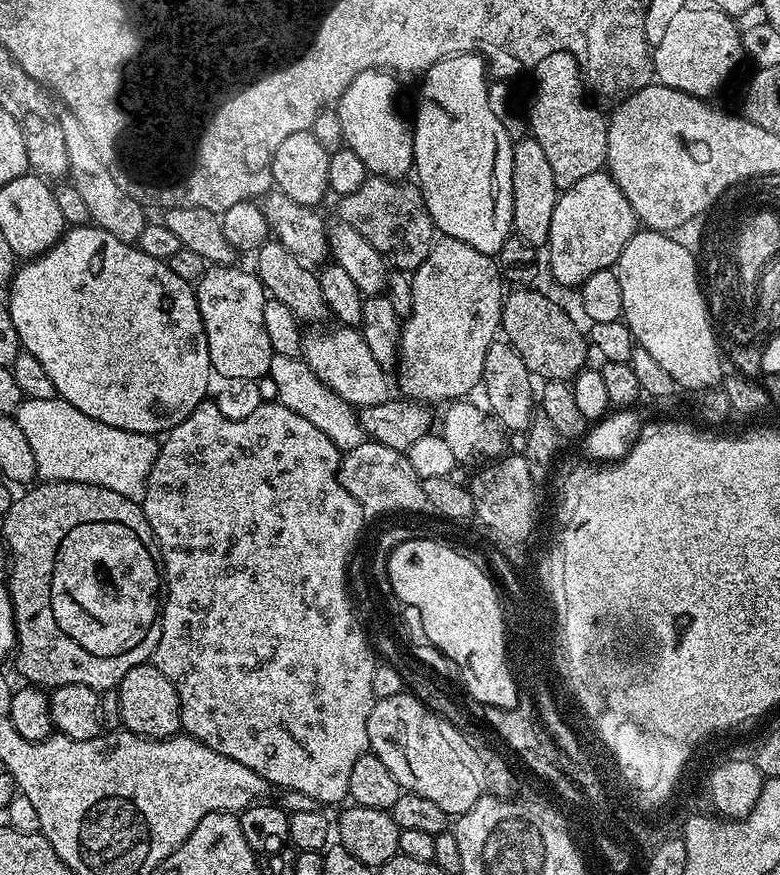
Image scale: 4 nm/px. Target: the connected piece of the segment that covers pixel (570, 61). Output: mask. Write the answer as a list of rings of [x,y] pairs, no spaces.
[[[569,52],[546,54],[530,76],[536,79],[536,85],[532,88],[532,105],[526,111],[526,124],[531,139],[542,146],[546,159],[550,161],[557,189],[563,190],[586,178],[586,174],[594,174],[605,167],[608,120],[584,97],[586,81],[580,63]]]

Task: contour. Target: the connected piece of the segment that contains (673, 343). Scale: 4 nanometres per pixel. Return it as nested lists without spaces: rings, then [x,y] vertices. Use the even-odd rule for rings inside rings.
[[[638,230],[626,242],[619,260],[614,265],[614,271],[618,286],[622,286],[622,319],[631,330],[632,339],[638,347],[650,353],[654,362],[658,362],[658,366],[662,366],[662,370],[666,370],[666,374],[670,374],[670,378],[674,378],[674,382],[681,389],[705,390],[717,387],[723,381],[726,368],[725,365],[720,365],[722,348],[718,343],[717,329],[712,326],[708,304],[704,301],[706,292],[702,287],[697,257],[678,246],[668,234]]]

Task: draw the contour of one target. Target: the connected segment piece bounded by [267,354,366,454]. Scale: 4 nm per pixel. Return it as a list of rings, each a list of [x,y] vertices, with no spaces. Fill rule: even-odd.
[[[273,355],[267,379],[272,380],[276,387],[275,399],[278,403],[294,410],[294,414],[302,414],[306,422],[318,426],[318,430],[322,430],[322,434],[326,434],[326,438],[330,438],[341,453],[345,454],[366,440],[357,409],[334,394],[334,390],[330,390],[326,382],[319,380],[314,370],[310,370],[310,366],[300,356]]]

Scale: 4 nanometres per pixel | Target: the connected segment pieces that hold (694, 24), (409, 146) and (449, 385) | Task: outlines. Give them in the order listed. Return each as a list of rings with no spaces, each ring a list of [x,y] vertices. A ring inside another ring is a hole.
[[[676,8],[668,16],[660,37],[650,48],[655,79],[668,88],[691,96],[712,98],[728,80],[728,75],[742,60],[744,42],[742,28],[727,12],[709,8]]]
[[[366,70],[352,79],[335,105],[338,118],[342,118],[345,145],[362,158],[369,174],[388,179],[407,177],[414,168],[414,128],[400,109],[400,84],[395,78],[388,70]]]
[[[441,235],[433,243],[430,254],[426,254],[416,271],[411,273],[410,279],[414,302],[410,314],[402,320],[400,355],[394,372],[395,383],[396,380],[400,383],[399,395],[429,406],[459,401],[469,395],[467,392],[472,392],[475,388],[477,391],[478,385],[483,381],[486,350],[490,350],[502,328],[500,315],[504,313],[506,284],[497,261],[474,250],[474,246],[466,246],[466,242]]]

